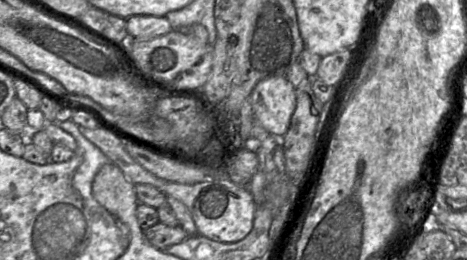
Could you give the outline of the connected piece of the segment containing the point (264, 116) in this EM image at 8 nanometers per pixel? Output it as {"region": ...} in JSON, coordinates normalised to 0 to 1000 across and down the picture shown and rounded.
{"region":[[[610,292],[555,312],[533,381],[548,473],[580,519],[604,531],[634,415],[634,338]]]}

